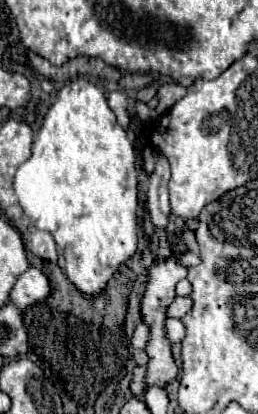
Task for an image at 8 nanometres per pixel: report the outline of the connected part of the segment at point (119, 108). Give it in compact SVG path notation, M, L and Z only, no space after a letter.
M112 91L110 95L108 95L108 105L110 105L110 109L116 113L116 117L118 117L118 123L126 129L128 127L128 123L130 123L130 117L128 117L128 109L126 109L126 95L122 93L122 91Z

